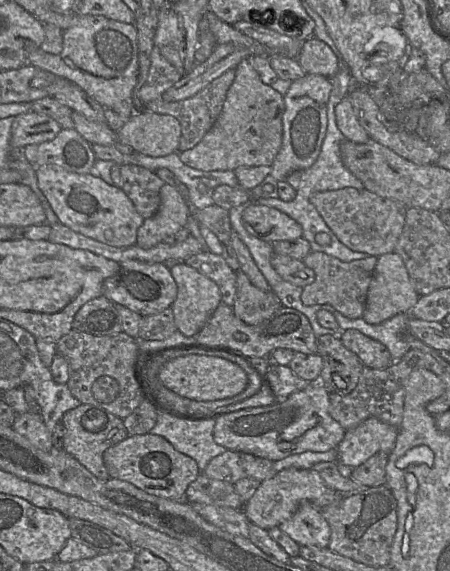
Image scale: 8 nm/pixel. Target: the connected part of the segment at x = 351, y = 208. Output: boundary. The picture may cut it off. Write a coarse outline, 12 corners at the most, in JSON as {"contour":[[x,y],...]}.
{"contour":[[352,187],[310,202],[338,240],[375,257],[394,252],[402,204]]}

